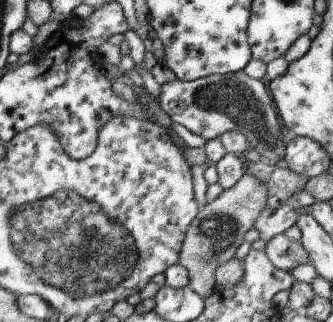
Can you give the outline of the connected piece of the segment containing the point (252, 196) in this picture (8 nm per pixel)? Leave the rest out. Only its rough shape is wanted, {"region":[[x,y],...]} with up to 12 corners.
{"region":[[251,173],[189,225],[178,264],[206,299],[267,209]]}

